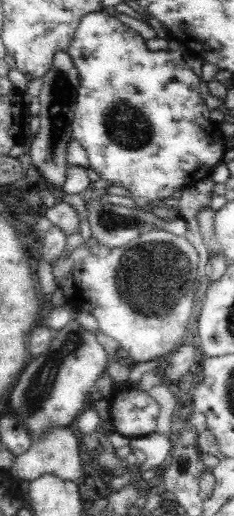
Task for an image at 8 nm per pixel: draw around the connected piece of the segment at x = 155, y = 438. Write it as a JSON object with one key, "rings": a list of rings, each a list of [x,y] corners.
{"rings":[[[154,431],[143,437],[130,438],[131,450],[141,450],[146,455],[144,463],[132,468],[134,472],[138,474],[142,471],[158,469],[173,449],[173,442],[169,435],[170,433],[163,435]]]}

